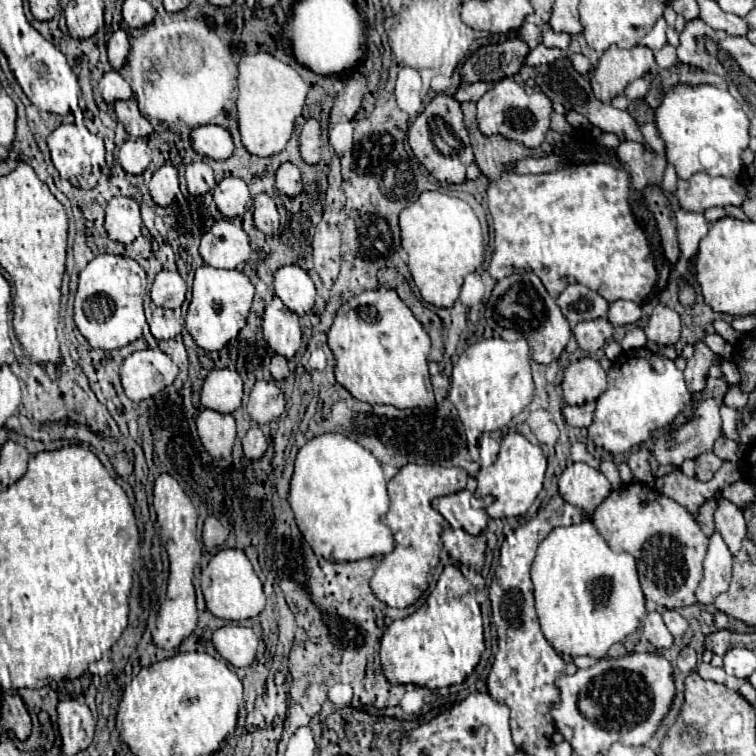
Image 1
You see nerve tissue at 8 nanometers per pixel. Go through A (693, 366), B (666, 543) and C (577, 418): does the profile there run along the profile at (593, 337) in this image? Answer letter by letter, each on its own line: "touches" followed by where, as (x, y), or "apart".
A: apart
B: apart
C: apart

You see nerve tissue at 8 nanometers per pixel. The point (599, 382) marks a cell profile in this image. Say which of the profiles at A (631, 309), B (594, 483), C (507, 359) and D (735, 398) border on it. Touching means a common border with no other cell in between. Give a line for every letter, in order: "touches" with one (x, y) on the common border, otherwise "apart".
A: apart
B: apart
C: apart
D: apart

